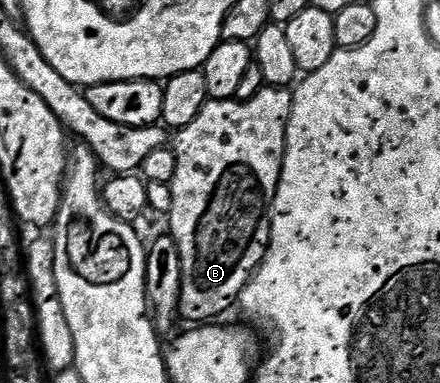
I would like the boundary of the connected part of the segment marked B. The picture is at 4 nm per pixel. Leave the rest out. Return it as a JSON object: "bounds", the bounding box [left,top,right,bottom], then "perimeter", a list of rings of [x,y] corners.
{"bounds":[168,86,294,325],"perimeter":[[[262,86],[256,93],[256,97],[251,99],[210,99],[204,109],[196,117],[193,127],[181,128],[180,135],[182,139],[173,140],[172,150],[178,155],[176,163],[176,177],[170,182],[172,189],[172,209],[168,216],[168,231],[178,240],[180,249],[180,261],[182,262],[182,288],[180,289],[180,305],[178,306],[181,318],[183,320],[191,319],[189,322],[194,325],[206,325],[217,315],[222,315],[230,306],[235,306],[236,300],[241,296],[242,291],[248,285],[248,281],[253,277],[258,266],[261,265],[266,251],[270,247],[270,206],[274,203],[276,189],[280,181],[280,173],[284,165],[286,156],[286,134],[288,133],[288,121],[292,113],[294,104],[293,90],[285,87]]]}

